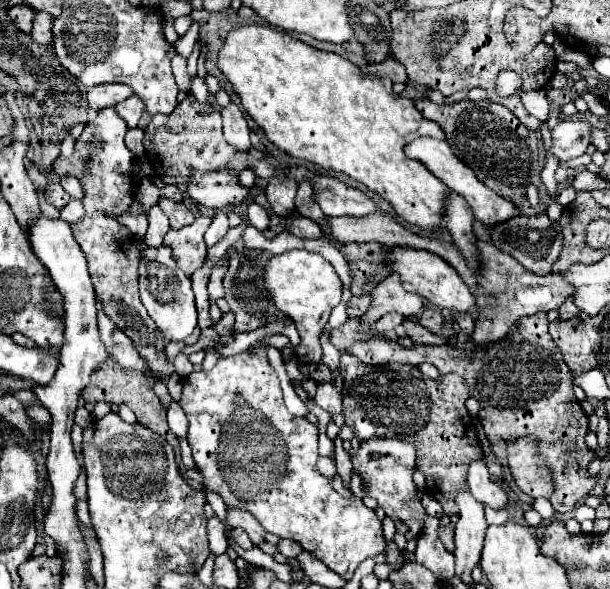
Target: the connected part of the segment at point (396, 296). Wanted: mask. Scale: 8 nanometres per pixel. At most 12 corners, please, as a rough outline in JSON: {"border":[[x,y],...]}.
{"border":[[391,273],[375,285],[371,307],[357,331],[369,331],[389,311],[413,317],[423,309],[419,295],[405,291]]}

